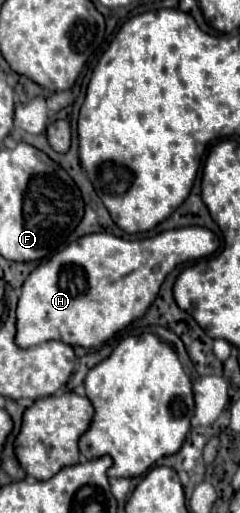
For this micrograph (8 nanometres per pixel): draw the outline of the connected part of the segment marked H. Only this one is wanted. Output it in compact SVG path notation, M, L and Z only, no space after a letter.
M188 226L178 230L162 232L154 238L144 240L122 240L112 234L88 234L68 248L60 250L46 262L42 262L22 286L16 312L16 344L20 348L34 348L50 340L60 340L70 346L96 348L108 342L116 332L124 330L136 318L144 316L150 304L156 300L164 278L180 264L206 258L218 250L220 242L208 228Z

